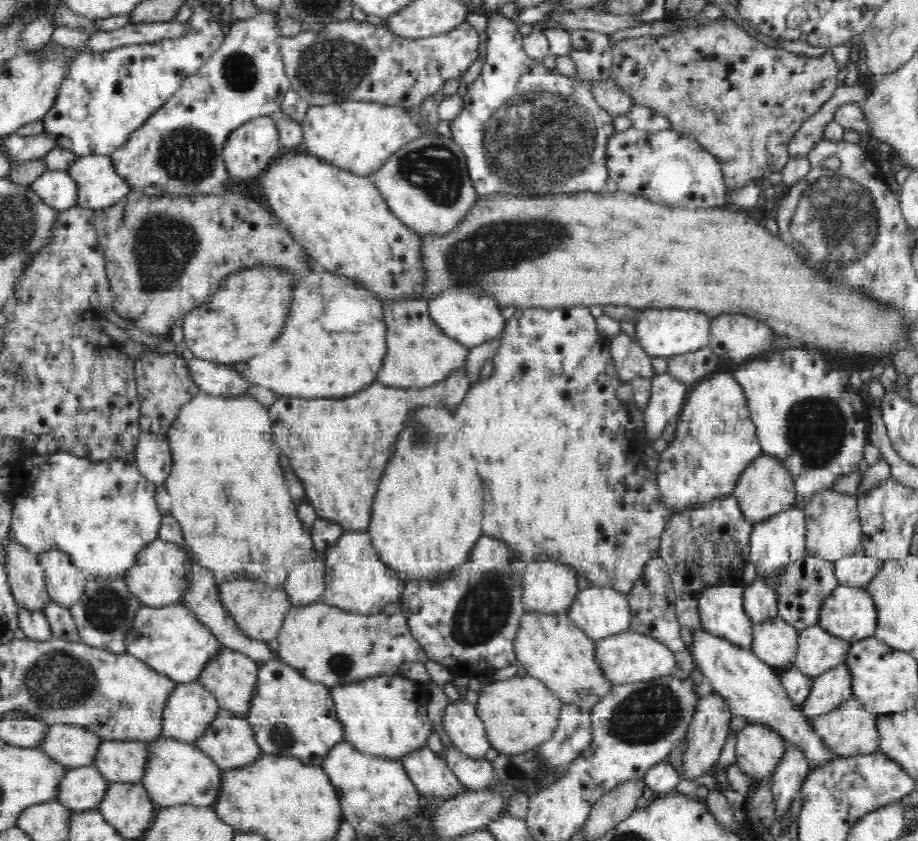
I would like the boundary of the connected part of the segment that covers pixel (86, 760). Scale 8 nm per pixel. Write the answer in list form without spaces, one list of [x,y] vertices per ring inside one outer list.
[[[50,724],[38,744],[50,758],[69,769],[92,765],[104,740],[86,726]]]

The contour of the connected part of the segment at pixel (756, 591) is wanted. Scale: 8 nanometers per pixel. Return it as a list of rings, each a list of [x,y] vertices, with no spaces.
[[[758,576],[743,589],[745,613],[749,615],[749,618],[752,618],[754,625],[777,616],[778,601],[769,580]]]

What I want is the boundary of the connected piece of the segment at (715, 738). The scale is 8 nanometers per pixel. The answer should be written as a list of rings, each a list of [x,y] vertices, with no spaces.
[[[712,693],[700,704],[700,709],[694,714],[692,722],[686,733],[686,750],[683,753],[683,776],[684,779],[695,779],[706,774],[717,762],[718,757],[730,730],[730,716],[728,704],[718,694]]]

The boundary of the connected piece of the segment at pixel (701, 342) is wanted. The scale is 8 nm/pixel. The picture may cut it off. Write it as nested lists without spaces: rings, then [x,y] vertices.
[[[650,307],[636,309],[636,341],[651,357],[674,357],[704,348],[710,342],[711,317],[707,314],[688,309],[659,309]]]

